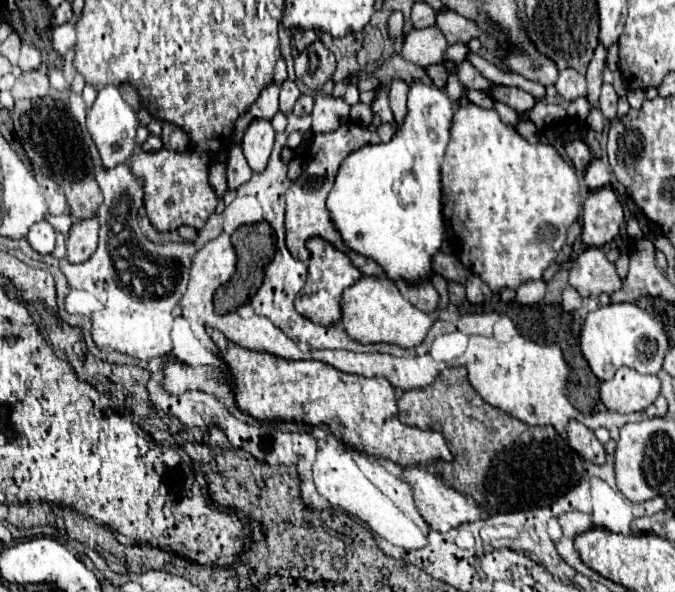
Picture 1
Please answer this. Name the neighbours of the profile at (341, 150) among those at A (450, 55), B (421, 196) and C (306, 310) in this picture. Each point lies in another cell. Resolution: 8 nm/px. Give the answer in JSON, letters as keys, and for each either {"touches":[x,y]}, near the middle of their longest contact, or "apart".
{"A":"apart","B":{"touches":[329,214]},"C":{"touches":[335,249]}}

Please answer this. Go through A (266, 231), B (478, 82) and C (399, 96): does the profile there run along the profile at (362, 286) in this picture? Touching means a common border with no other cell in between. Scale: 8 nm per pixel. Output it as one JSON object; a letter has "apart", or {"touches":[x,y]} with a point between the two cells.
{"A":"apart","B":"apart","C":"apart"}

